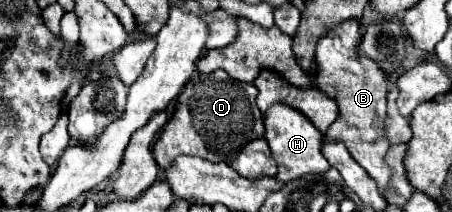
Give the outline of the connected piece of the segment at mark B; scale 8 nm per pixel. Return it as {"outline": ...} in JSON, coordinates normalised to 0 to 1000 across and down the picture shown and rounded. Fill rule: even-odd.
{"outline":[[[770,99],[748,118],[735,156],[717,165],[699,212],[699,297],[704,297],[704,420],[735,458],[748,505],[752,542],[748,561],[726,599],[721,656],[761,665],[774,731],[810,797],[810,816],[832,854],[841,910],[854,910],[854,882],[863,863],[863,778],[854,769],[854,712],[863,703],[863,665],[854,646],[850,561],[854,561],[854,363],[850,335],[814,269],[796,269],[788,250],[788,222],[796,203],[796,118],[792,99]]]}

